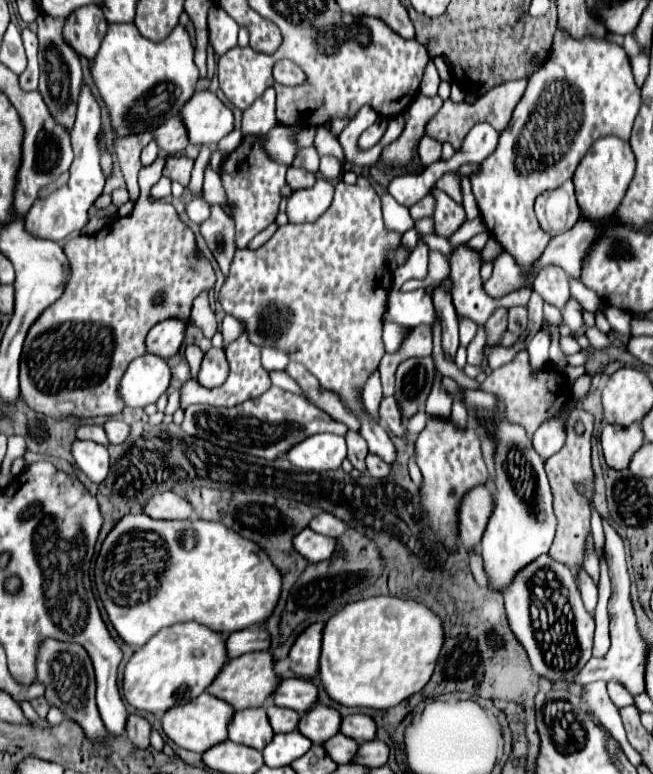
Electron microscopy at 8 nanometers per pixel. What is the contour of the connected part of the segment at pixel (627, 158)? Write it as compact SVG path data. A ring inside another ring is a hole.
M600 137L586 153L586 157L580 161L576 173L574 173L574 185L576 185L576 197L578 205L584 215L592 219L604 219L614 213L616 205L620 205L636 169L636 159L632 153L632 147L628 141L620 137Z

